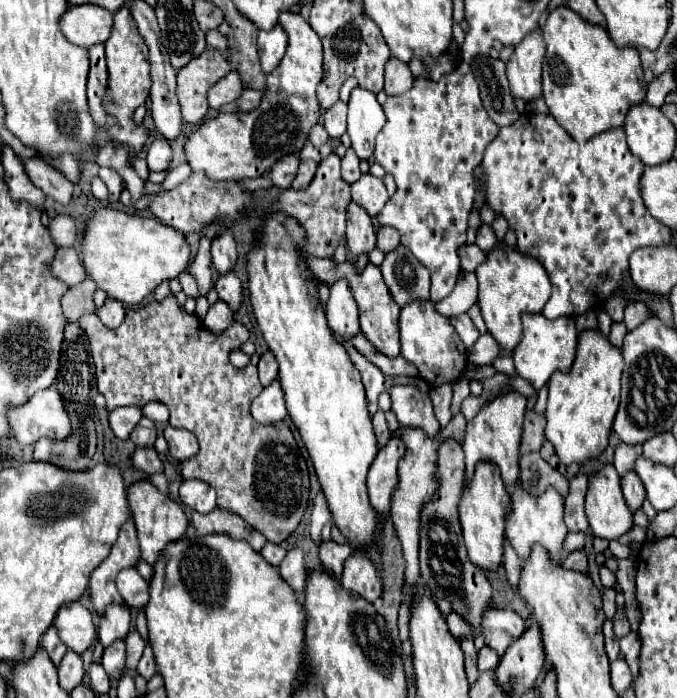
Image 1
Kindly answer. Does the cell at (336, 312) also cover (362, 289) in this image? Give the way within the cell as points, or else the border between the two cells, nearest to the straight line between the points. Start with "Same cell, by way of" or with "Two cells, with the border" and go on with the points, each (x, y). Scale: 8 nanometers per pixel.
Two cells, with the border (331, 287), (342, 279), (348, 282), (353, 298), (358, 306), (360, 331)

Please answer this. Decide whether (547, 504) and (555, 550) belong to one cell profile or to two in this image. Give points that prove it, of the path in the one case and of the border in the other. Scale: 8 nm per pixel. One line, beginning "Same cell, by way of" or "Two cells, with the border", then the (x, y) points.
Same cell, by way of (547, 531)

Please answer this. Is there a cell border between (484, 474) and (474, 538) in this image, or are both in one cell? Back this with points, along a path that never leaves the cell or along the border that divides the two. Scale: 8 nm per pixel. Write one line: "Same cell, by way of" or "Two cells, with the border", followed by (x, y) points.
Same cell, by way of (476, 518), (470, 536)

